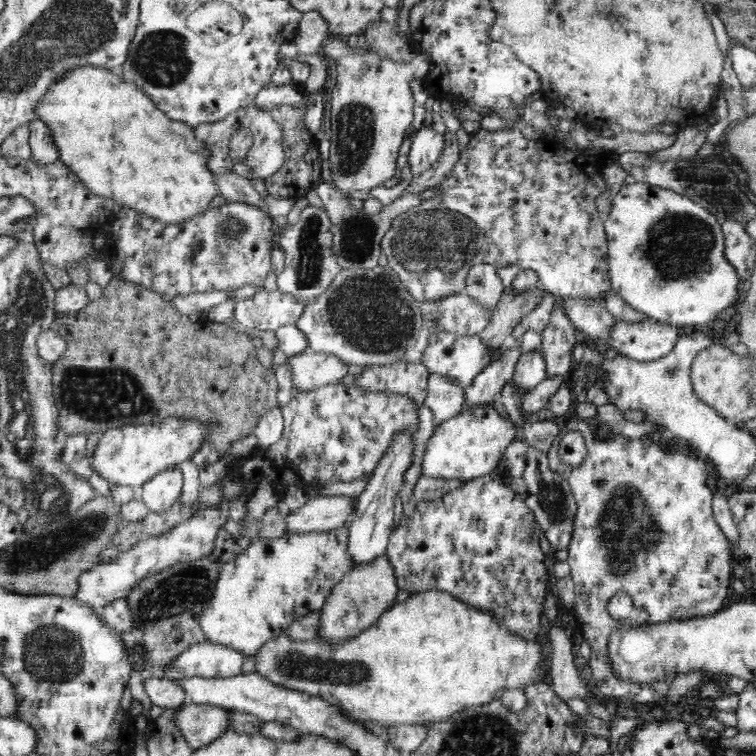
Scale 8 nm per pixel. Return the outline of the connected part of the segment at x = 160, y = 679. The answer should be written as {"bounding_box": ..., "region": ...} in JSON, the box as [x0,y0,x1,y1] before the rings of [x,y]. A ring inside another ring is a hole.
{"bounding_box":[142,675,187,709],"region":[[[147,675],[142,685],[152,704],[162,709],[178,708],[180,704],[187,702],[183,686],[168,677]]]}

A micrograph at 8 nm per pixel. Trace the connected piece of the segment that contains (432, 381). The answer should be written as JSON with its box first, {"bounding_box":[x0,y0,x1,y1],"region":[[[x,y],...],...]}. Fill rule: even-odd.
{"bounding_box":[425,372,466,424],"region":[[[429,372],[428,396],[425,405],[431,409],[435,424],[440,424],[462,412],[466,405],[465,390],[458,385],[456,379]]]}

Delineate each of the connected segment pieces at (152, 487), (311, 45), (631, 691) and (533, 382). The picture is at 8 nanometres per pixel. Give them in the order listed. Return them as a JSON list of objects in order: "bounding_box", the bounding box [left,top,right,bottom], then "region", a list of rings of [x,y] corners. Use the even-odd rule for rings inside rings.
[{"bounding_box":[143,466,182,512],"region":[[[179,466],[164,468],[143,484],[143,503],[149,510],[160,512],[178,501],[182,484],[182,471]]]},{"bounding_box":[294,11,331,54],"region":[[[310,11],[304,13],[298,23],[294,34],[298,54],[320,53],[324,42],[331,36],[326,20],[320,16],[320,13]]]},{"bounding_box":[548,433,737,705],"region":[[[618,433],[598,442],[602,448],[588,448],[588,456],[582,466],[566,468],[560,464],[556,446],[548,450],[550,468],[564,474],[577,502],[574,530],[569,544],[567,564],[575,586],[574,616],[578,629],[591,646],[590,668],[592,682],[604,696],[626,698],[632,704],[643,705],[656,702],[668,693],[672,677],[652,684],[640,684],[620,680],[608,663],[608,634],[624,625],[614,620],[607,611],[612,596],[626,592],[632,596],[636,618],[630,624],[654,624],[668,620],[688,620],[696,616],[710,616],[726,608],[728,589],[732,585],[734,565],[737,560],[730,541],[718,527],[713,517],[713,491],[708,486],[708,464],[689,452],[672,452],[660,446],[651,435],[630,439]],[[623,552],[634,554],[631,569],[622,576],[608,573],[608,554]]]},{"bounding_box":[509,349,546,395],"region":[[[538,349],[536,352],[522,353],[509,385],[521,395],[527,395],[546,378],[546,364]]]}]

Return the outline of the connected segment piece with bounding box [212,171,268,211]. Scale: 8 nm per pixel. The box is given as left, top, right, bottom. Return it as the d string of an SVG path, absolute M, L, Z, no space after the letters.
M228 172L213 175L214 185L217 194L222 195L224 200L229 202L247 202L257 208L268 211L263 197L254 189L254 185L246 177L241 177L238 173Z

